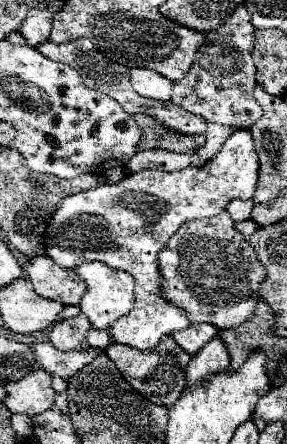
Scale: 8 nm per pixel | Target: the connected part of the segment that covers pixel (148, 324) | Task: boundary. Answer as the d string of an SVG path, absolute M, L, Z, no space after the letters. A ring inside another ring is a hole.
M235 130L223 144L221 152L205 166L187 166L175 172L143 170L129 174L117 184L101 184L97 188L63 198L49 220L45 232L45 254L61 268L77 268L83 262L97 260L111 268L125 270L135 280L135 308L119 318L113 326L113 338L119 344L149 350L157 346L161 336L185 330L191 322L187 312L169 304L159 294L161 274L157 254L167 240L187 220L217 216L233 198L251 200L259 178L259 158L253 148L249 130Z

